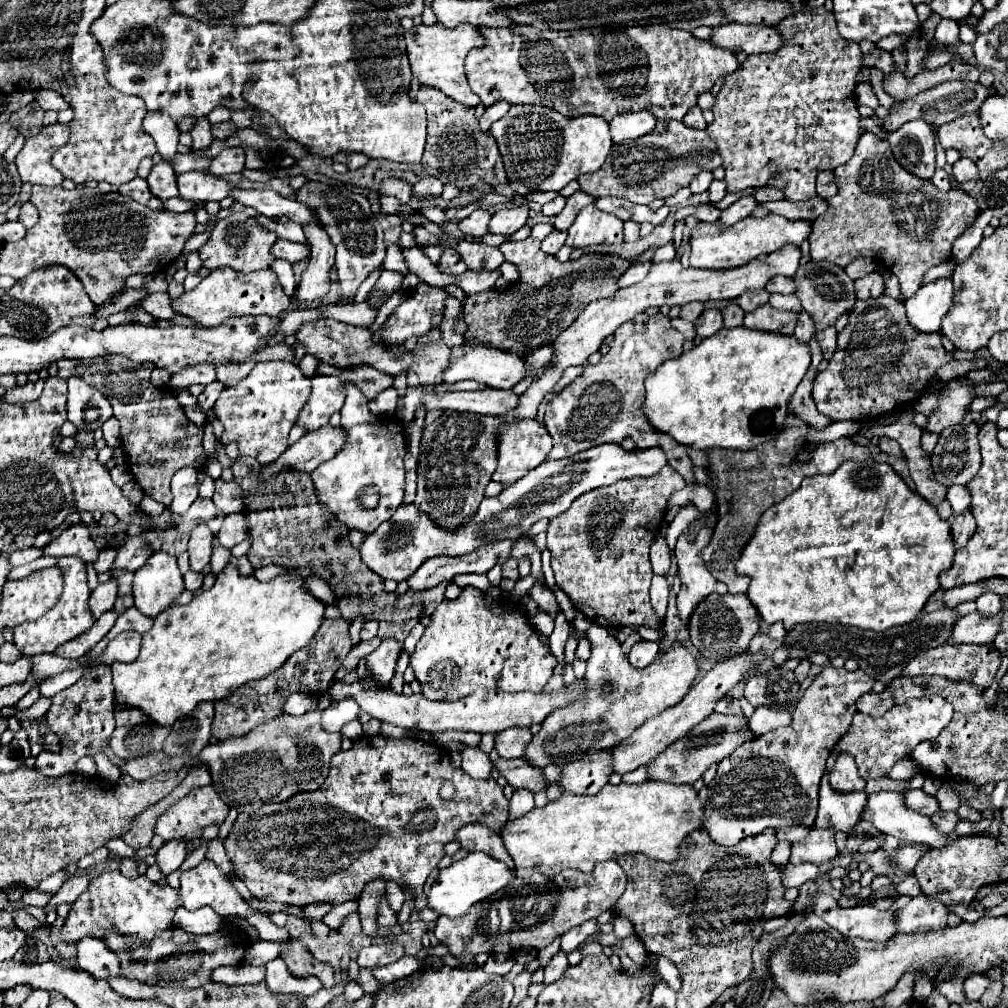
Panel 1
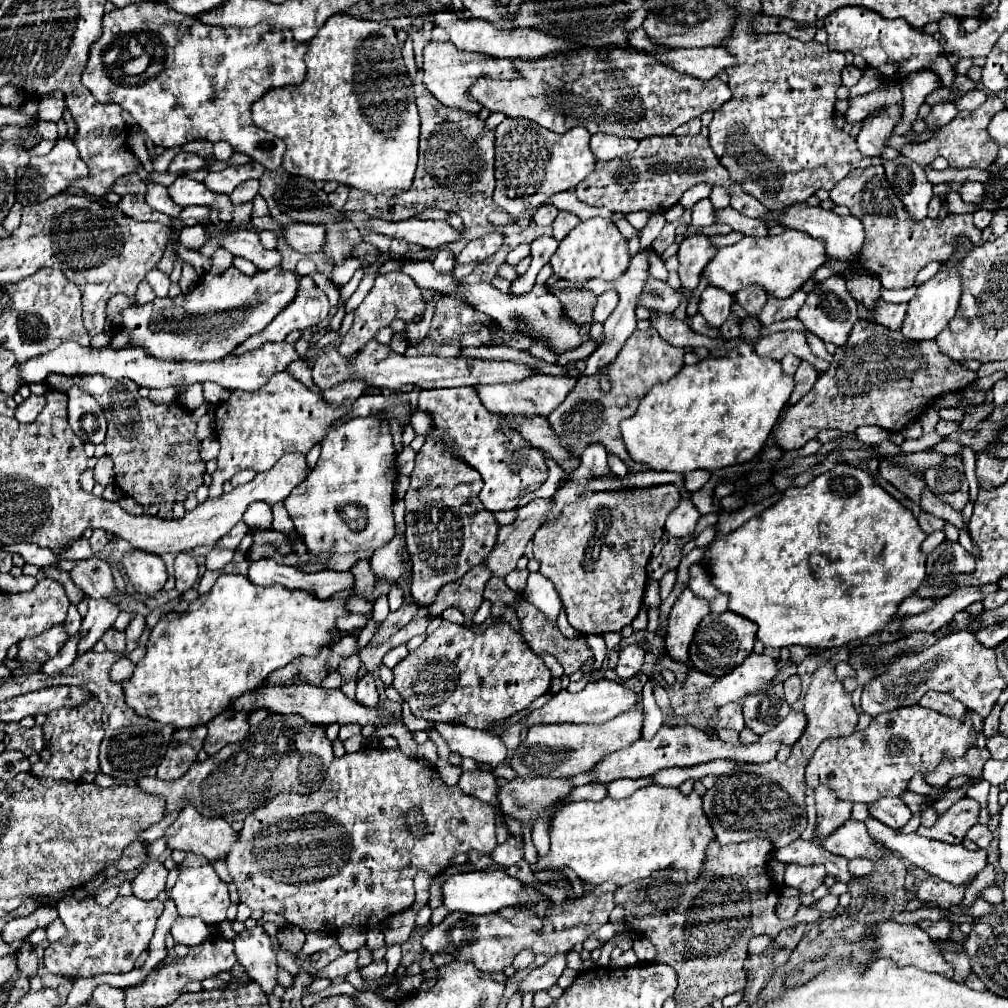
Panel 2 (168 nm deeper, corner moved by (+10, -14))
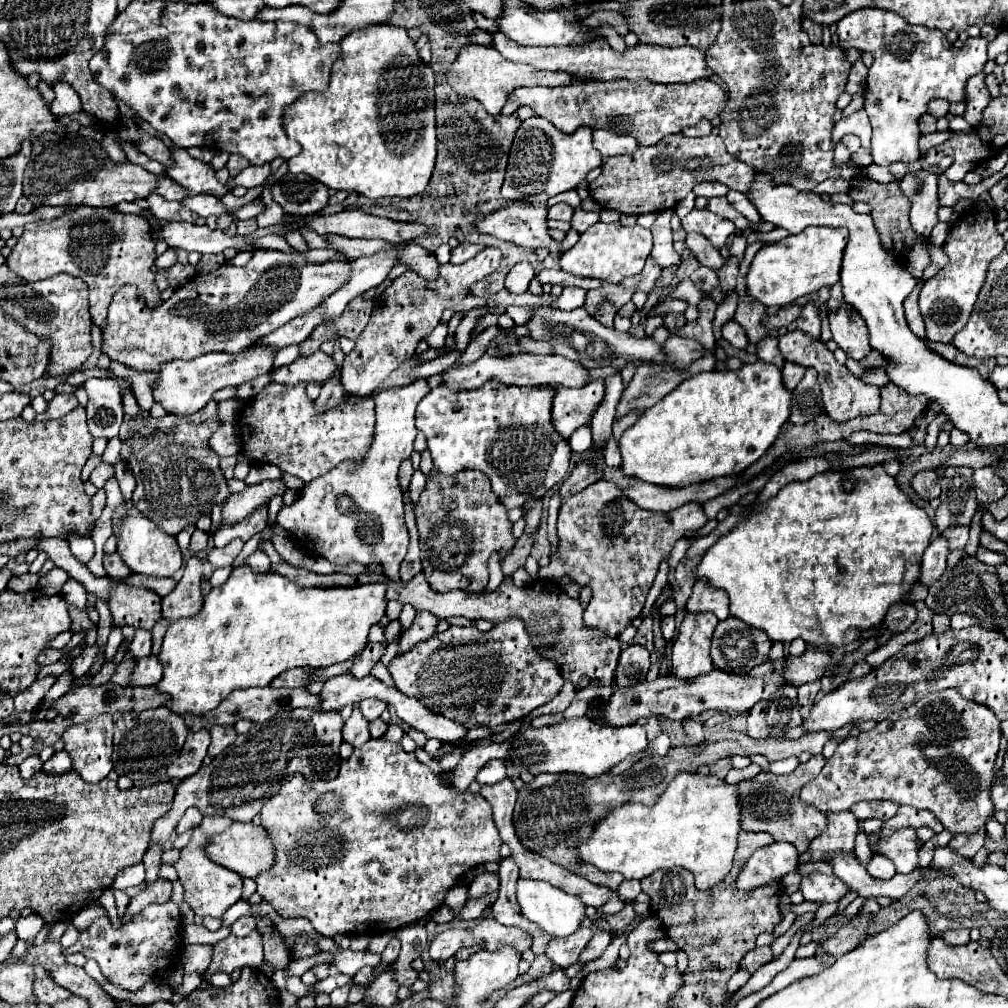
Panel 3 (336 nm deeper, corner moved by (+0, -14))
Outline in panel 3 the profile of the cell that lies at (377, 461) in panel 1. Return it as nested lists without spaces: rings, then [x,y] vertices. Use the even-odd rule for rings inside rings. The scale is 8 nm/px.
[[[425,379],[377,393],[375,433],[365,459],[361,463],[341,461],[329,473],[307,483],[293,505],[281,507],[277,523],[333,565],[367,565],[377,561],[391,579],[399,581],[399,565],[407,553],[409,533],[403,519],[397,471],[401,461],[413,453],[417,435],[415,409],[427,393],[429,385]]]

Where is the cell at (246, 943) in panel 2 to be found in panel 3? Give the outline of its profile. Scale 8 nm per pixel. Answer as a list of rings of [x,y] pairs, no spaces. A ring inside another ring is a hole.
[[[243,915],[243,917],[239,917],[239,919],[233,923],[233,927],[231,927],[231,933],[237,935],[237,937],[245,937],[245,935],[249,935],[249,933],[253,933],[253,931],[257,931],[257,923],[255,923],[255,917],[253,917],[253,915]]]

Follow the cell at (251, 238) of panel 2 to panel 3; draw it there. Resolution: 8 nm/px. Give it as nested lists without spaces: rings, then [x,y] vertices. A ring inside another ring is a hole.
[[[167,223],[161,227],[161,237],[171,247],[179,247],[185,251],[197,251],[197,253],[223,253],[227,247],[233,247],[237,251],[245,251],[251,241],[243,235],[229,237],[225,231],[215,229],[211,231],[207,225],[199,227],[195,223]]]

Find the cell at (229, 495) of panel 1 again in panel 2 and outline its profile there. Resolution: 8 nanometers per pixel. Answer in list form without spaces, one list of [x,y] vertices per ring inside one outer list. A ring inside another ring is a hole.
[[[289,373],[273,375],[259,391],[233,391],[229,401],[217,409],[221,451],[209,497],[219,497],[223,493],[223,481],[231,479],[241,469],[253,469],[259,473],[271,469],[285,453],[297,451],[307,455],[313,445],[319,445],[327,437],[331,425],[341,421],[349,411],[351,407],[327,407],[321,393],[309,391]]]

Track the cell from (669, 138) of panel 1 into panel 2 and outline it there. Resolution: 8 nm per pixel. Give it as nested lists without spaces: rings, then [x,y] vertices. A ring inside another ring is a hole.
[[[703,135],[693,137],[647,137],[639,141],[637,151],[627,153],[623,157],[611,161],[597,161],[595,171],[587,175],[577,187],[577,199],[595,205],[607,207],[609,211],[619,213],[633,213],[633,211],[647,211],[647,213],[663,213],[671,209],[679,197],[697,183],[721,185],[731,195],[731,207],[737,209],[741,215],[747,217],[761,217],[767,215],[767,209],[757,201],[753,195],[745,193],[743,187],[729,177],[729,171],[719,163],[715,153],[711,151],[709,139]]]

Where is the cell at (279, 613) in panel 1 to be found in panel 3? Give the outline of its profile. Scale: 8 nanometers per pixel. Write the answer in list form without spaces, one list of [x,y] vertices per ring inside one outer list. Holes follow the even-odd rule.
[[[235,567],[221,587],[209,591],[203,601],[203,609],[197,615],[177,619],[169,625],[159,653],[165,673],[163,679],[153,685],[153,689],[169,697],[165,701],[169,711],[177,715],[205,715],[235,689],[267,687],[279,673],[287,669],[317,669],[351,659],[367,645],[369,627],[379,623],[379,619],[385,615],[385,605],[385,587],[381,587],[381,583],[339,589],[301,589],[277,573],[257,575],[251,571],[251,567]]]

